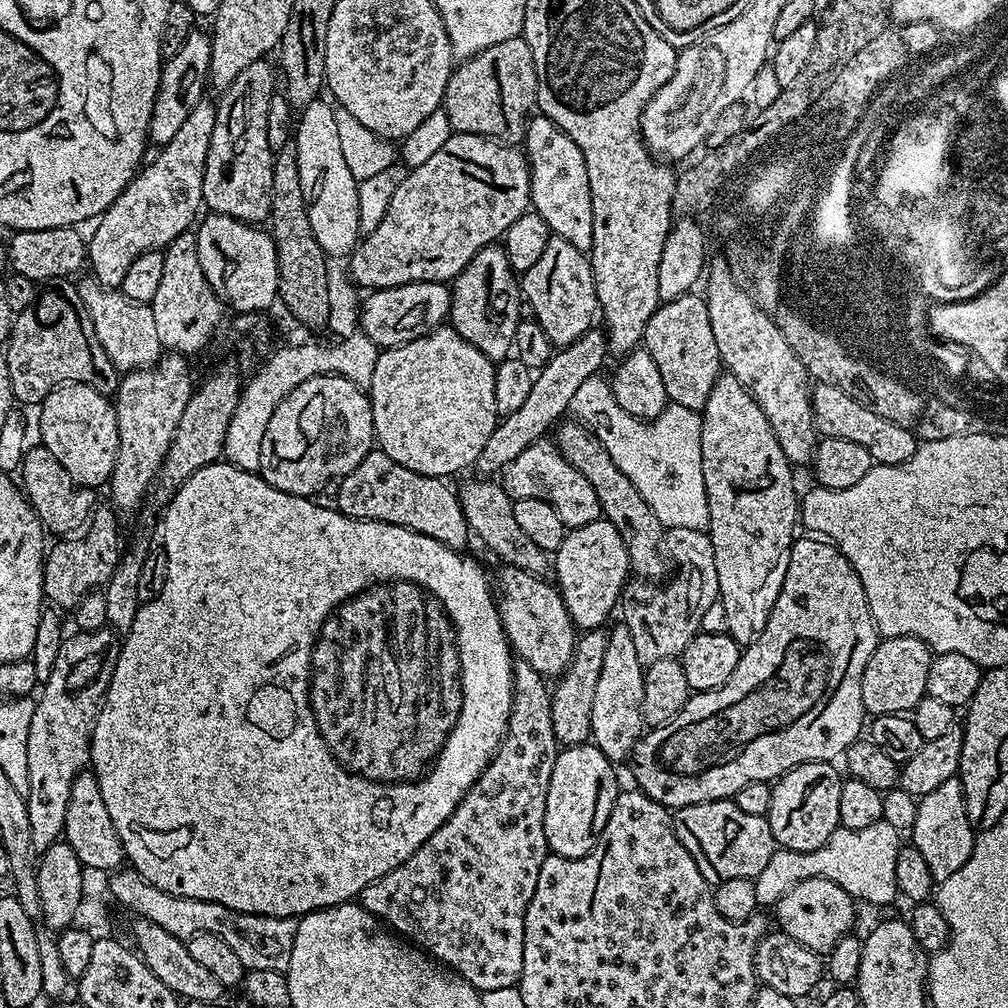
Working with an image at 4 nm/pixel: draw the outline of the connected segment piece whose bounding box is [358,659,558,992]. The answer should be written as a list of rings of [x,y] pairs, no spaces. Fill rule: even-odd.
[[[517,659],[514,664],[512,678],[512,709],[508,719],[508,729],[504,732],[502,742],[492,755],[492,761],[486,766],[484,773],[476,779],[474,786],[458,802],[454,814],[406,862],[402,862],[394,870],[390,870],[382,878],[378,878],[370,886],[361,890],[358,903],[360,903],[371,916],[383,922],[389,929],[395,930],[401,937],[407,938],[413,945],[419,946],[429,956],[440,961],[441,964],[457,972],[462,978],[466,978],[480,992],[486,990],[502,990],[503,988],[515,988],[520,983],[522,974],[522,950],[524,949],[524,919],[526,910],[534,898],[534,886],[538,886],[538,870],[542,870],[542,862],[550,854],[546,834],[544,833],[544,815],[546,814],[546,794],[550,786],[550,774],[554,770],[558,741],[554,734],[554,722],[552,721],[552,694],[545,677],[539,676],[526,661]]]

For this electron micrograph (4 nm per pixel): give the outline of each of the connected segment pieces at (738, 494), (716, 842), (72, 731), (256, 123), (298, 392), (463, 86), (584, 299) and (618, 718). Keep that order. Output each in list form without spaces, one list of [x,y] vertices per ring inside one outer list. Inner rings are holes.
[[[721,374],[706,398],[700,417],[700,441],[702,482],[706,486],[708,503],[706,531],[712,540],[714,566],[718,566],[718,599],[726,610],[728,635],[735,638],[737,644],[747,646],[766,630],[770,610],[774,610],[774,602],[786,578],[788,566],[785,560],[797,535],[800,514],[796,480],[792,477],[794,466],[786,454],[782,454],[782,446],[778,446],[778,438],[774,438],[774,430],[758,402],[731,374]]]
[[[732,798],[675,809],[672,812],[672,825],[674,834],[678,834],[678,842],[686,846],[690,858],[694,858],[698,870],[702,870],[702,878],[706,878],[706,882],[713,886],[732,878],[754,881],[778,851],[768,817],[746,814],[738,810],[736,801]]]
[[[107,626],[93,632],[77,631],[75,635],[69,635],[61,642],[53,669],[50,670],[50,678],[39,689],[34,718],[30,718],[30,734],[26,738],[26,766],[30,773],[26,797],[30,810],[30,838],[38,854],[45,852],[63,837],[66,806],[70,806],[72,783],[79,772],[89,767],[92,759],[92,727],[110,686],[110,678],[114,674],[114,666],[120,653],[117,633]]]
[[[267,59],[250,62],[250,66],[246,66],[246,70],[242,70],[242,74],[238,74],[219,97],[214,134],[210,134],[210,150],[202,174],[203,207],[209,213],[247,220],[257,226],[263,225],[270,217],[274,178],[274,150],[266,134],[266,114],[277,91],[278,76],[274,68],[272,73],[268,63]]]
[[[318,376],[312,377],[309,381],[302,382],[294,390],[290,390],[288,397],[279,404],[274,410],[274,414],[270,414],[270,426],[266,426],[266,434],[262,438],[262,458],[260,459],[259,475],[270,486],[274,486],[278,490],[282,490],[286,494],[294,494],[295,496],[315,497],[323,490],[326,482],[330,478],[343,478],[349,476],[358,466],[358,462],[362,462],[362,458],[366,458],[366,454],[373,451],[374,433],[372,431],[372,402],[368,398],[367,391],[355,385],[352,380],[348,380],[345,376]]]
[[[518,35],[506,42],[498,42],[498,46],[490,46],[476,56],[461,59],[452,69],[452,77],[449,78],[444,91],[442,110],[448,116],[453,132],[488,136],[492,140],[516,146],[523,141],[524,131],[528,129],[528,121],[536,108],[537,90],[534,54],[530,54],[530,46],[523,35]]]
[[[551,235],[538,262],[522,273],[522,296],[527,307],[532,307],[536,323],[546,330],[546,338],[557,349],[585,336],[593,327],[592,319],[598,316],[592,261],[561,236]]]
[[[622,622],[611,625],[606,642],[606,654],[602,661],[602,674],[598,674],[598,686],[594,690],[594,710],[590,710],[591,743],[613,762],[627,761],[645,731],[642,714],[642,686],[645,665],[640,663],[638,650],[634,650],[634,638]]]

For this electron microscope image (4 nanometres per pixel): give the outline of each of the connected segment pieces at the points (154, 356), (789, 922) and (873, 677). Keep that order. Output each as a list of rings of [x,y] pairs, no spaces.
[[[94,278],[87,279],[76,284],[76,293],[90,314],[90,322],[94,322],[94,334],[98,334],[98,342],[102,342],[102,350],[106,350],[110,362],[121,373],[155,364],[162,355],[162,347],[151,304],[134,302],[117,289],[99,284]]]
[[[811,876],[798,882],[781,895],[774,905],[779,931],[785,932],[794,942],[802,942],[812,952],[826,954],[838,942],[838,938],[853,931],[852,923],[856,920],[856,908],[852,905],[853,893],[841,884],[821,876]]]
[[[890,636],[876,645],[862,674],[862,702],[869,717],[908,714],[926,695],[926,677],[934,653],[917,636]]]

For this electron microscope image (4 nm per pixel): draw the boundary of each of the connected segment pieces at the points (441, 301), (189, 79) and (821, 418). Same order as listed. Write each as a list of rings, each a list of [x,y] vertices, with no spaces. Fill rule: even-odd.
[[[410,282],[393,288],[378,288],[363,297],[359,331],[364,332],[380,350],[397,348],[441,327],[452,310],[452,290],[447,283]]]
[[[193,30],[188,33],[186,42],[182,42],[182,50],[178,54],[167,57],[160,70],[160,88],[156,92],[154,110],[148,127],[148,139],[153,145],[163,146],[178,134],[178,129],[186,118],[190,118],[190,110],[199,100],[205,97],[204,84],[209,83],[210,54],[212,53],[212,37],[207,31]]]
[[[817,383],[811,389],[812,413],[816,419],[816,430],[821,437],[846,438],[846,442],[858,442],[870,450],[873,461],[878,464],[905,464],[918,447],[918,437],[912,428],[903,428],[882,418],[881,414],[867,403],[856,400],[844,393],[838,386]]]

